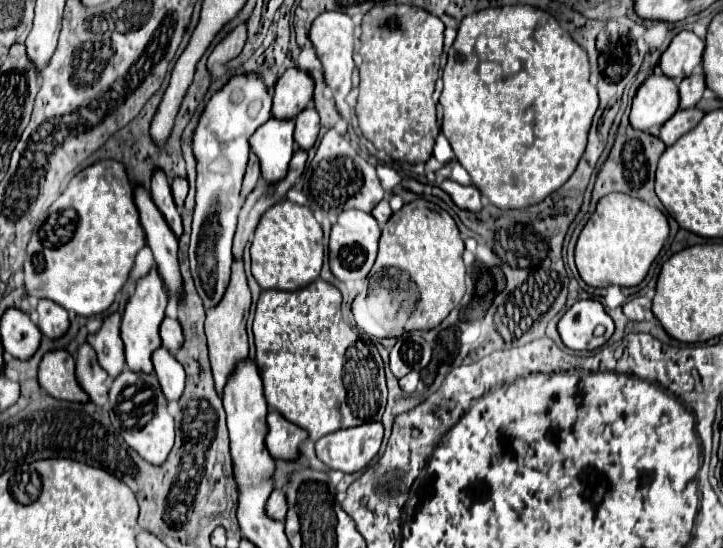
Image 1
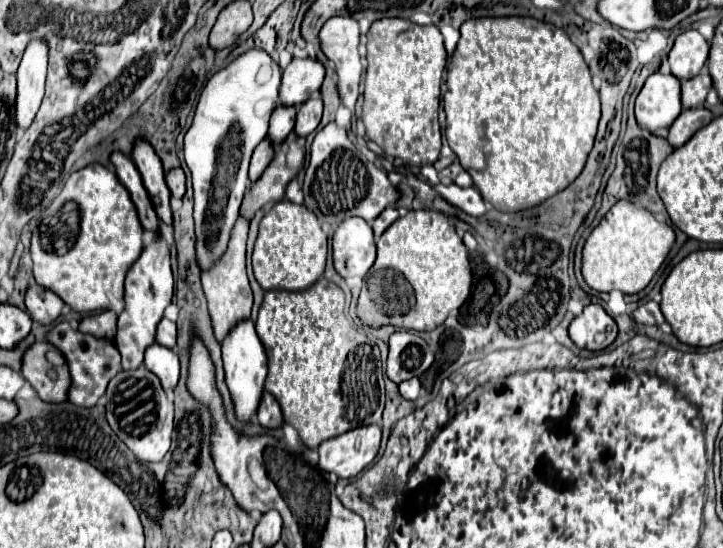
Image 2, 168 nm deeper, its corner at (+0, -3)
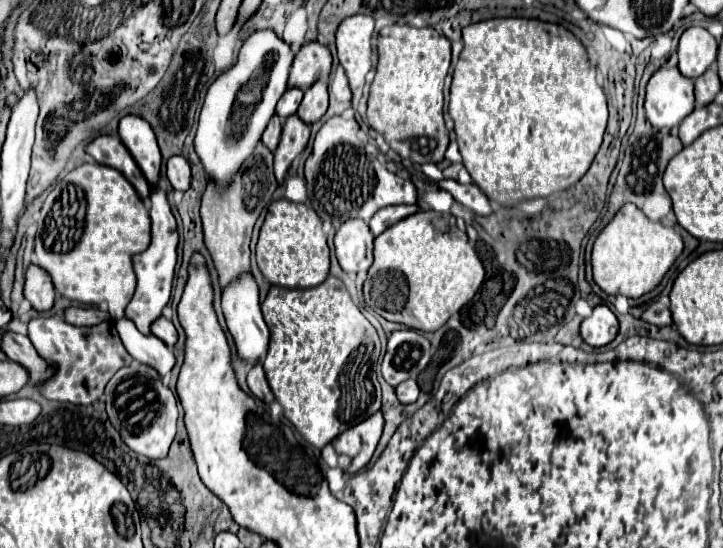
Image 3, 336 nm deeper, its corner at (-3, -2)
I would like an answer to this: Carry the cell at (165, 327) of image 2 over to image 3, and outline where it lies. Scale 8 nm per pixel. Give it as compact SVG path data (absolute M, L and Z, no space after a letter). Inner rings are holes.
M160 316L156 322L152 322L152 334L158 336L166 346L174 346L178 340L178 332L174 328L174 324L170 320L166 320L164 316Z

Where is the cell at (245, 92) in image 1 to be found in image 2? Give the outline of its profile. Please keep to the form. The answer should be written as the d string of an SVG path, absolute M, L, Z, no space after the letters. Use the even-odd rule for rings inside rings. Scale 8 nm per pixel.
M251 49L215 73L201 91L193 123L185 133L185 163L195 189L195 253L201 273L209 271L229 243L247 189L251 153L265 139L269 117L279 105L281 69L261 49Z

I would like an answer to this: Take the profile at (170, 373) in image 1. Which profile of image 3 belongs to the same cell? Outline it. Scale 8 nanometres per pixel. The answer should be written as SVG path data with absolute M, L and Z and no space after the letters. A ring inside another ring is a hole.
M122 318L120 322L116 322L116 330L118 330L120 340L126 346L128 354L134 360L138 360L138 362L142 362L146 366L152 366L160 376L164 376L164 374L168 374L172 370L174 354L156 336L140 334L136 330L134 322L128 320L128 318Z

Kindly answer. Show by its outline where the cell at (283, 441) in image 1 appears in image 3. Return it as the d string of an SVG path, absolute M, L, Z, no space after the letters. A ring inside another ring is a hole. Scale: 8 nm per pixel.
M254 364L248 372L248 386L252 390L254 396L258 396L260 400L264 400L266 404L270 404L274 400L274 394L266 382L266 376L264 376L264 370L262 370L262 364Z

